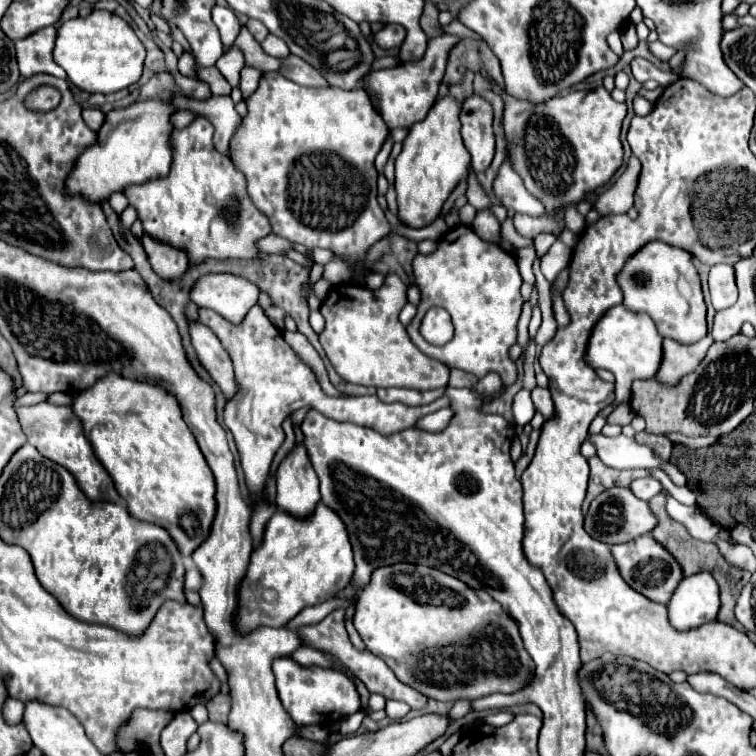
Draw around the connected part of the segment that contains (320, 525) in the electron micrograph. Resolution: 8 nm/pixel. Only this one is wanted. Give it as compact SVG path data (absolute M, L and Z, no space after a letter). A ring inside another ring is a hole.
M319 501L307 517L277 511L267 521L263 543L253 551L247 577L239 587L239 629L251 631L259 625L283 627L303 607L323 603L343 591L353 571L355 563L347 529L331 507Z

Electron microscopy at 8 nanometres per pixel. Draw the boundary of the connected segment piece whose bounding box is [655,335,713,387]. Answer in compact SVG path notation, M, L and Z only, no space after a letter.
M711 335L697 341L695 345L679 345L673 339L663 339L663 363L655 373L655 381L659 381L665 387L677 385L677 381L683 379L683 375L699 367L711 343L713 343Z

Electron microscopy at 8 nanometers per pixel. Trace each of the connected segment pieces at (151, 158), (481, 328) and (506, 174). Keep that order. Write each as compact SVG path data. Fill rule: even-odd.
M147 99L143 103L133 103L129 107L109 111L103 127L99 129L97 143L81 153L75 169L67 177L67 189L71 193L87 195L89 201L101 203L113 191L123 191L125 185L165 177L171 167L171 113L173 109L167 105L167 101L157 99Z
M457 225L441 237L441 241L433 253L417 255L413 259L413 275L415 275L415 285L421 291L421 301L417 305L415 319L407 325L407 333L409 333L411 341L415 343L415 347L419 351L423 351L425 355L445 363L451 369L463 369L467 373L475 373L477 377L483 377L485 373L495 371L501 375L503 385L511 385L517 377L517 367L515 367L515 361L509 359L509 347L517 339L517 321L519 321L521 307L523 307L523 297L519 291L521 289L521 275L519 275L515 257L511 253L507 253L505 249L501 249L499 245L483 241L471 229L471 225ZM429 307L443 307L449 311L449 315L453 319L455 337L443 347L429 345L419 333L421 317Z
M505 157L497 171L497 177L493 181L493 193L505 209L513 209L515 213L527 213L531 217L547 215L543 203L539 203L539 199L535 199L535 195L531 195L523 187L523 179L519 179L519 173L511 167L509 157Z

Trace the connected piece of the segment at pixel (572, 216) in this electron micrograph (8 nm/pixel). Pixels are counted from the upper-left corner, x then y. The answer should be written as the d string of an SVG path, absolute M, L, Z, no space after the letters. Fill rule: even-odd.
M571 207L571 209L567 209L567 213L565 213L565 227L571 229L573 233L579 233L579 231L583 229L583 219L585 219L585 217L579 215L575 207Z

